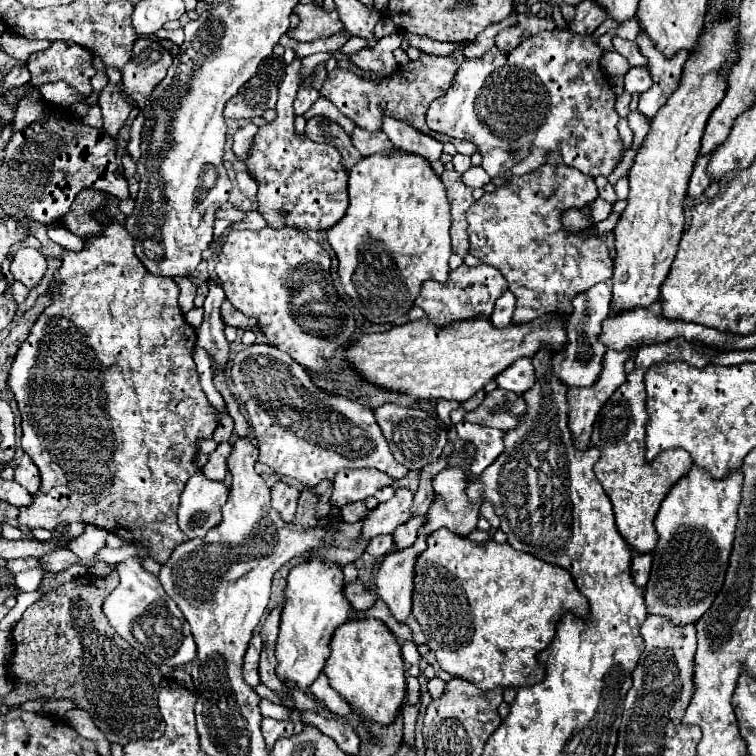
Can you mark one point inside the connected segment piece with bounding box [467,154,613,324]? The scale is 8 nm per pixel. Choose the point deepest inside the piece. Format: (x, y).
(517, 229)

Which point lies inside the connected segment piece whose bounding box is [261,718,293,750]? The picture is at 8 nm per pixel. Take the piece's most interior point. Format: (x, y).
(272, 729)

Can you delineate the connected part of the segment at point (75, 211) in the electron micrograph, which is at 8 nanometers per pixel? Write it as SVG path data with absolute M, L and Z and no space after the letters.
M95 190L79 192L77 198L75 198L75 202L73 202L73 206L71 206L71 212L61 218L61 224L67 226L77 236L93 236L93 234L99 234L101 228L99 228L99 222L93 218L93 212L103 202L105 202L103 194L99 194Z

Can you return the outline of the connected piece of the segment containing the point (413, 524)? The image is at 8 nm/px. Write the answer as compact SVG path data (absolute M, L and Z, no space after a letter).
M413 516L409 522L397 526L397 530L393 532L393 540L399 550L411 546L417 540L417 530L421 528L421 524L425 524L425 516Z

